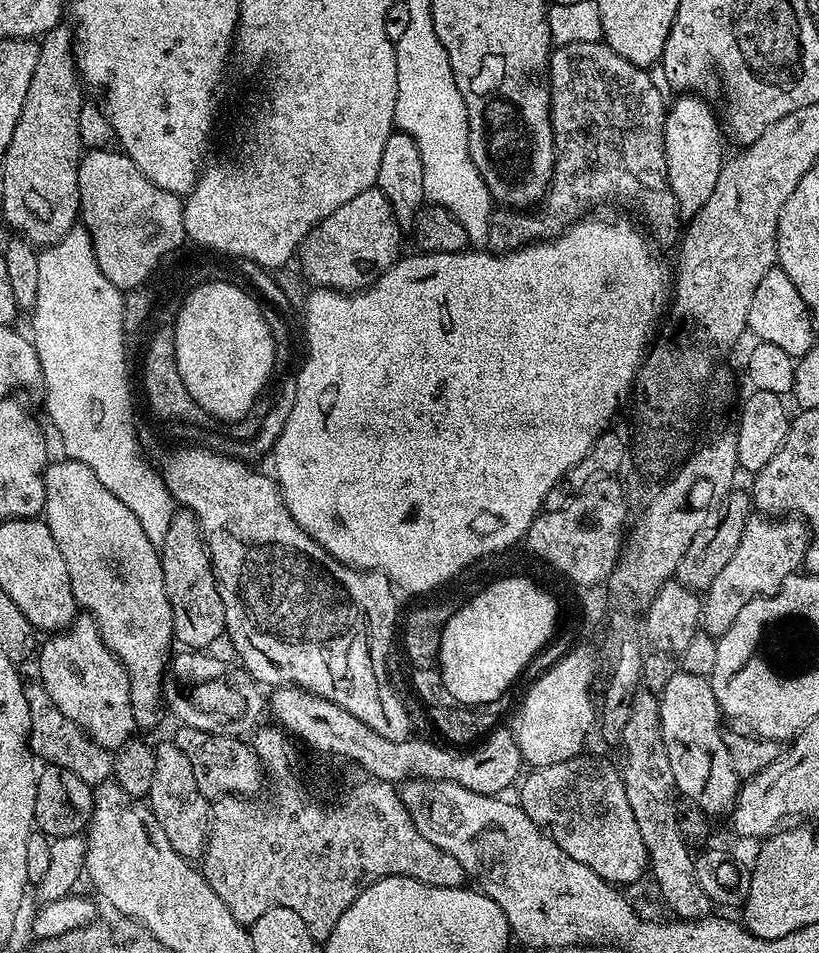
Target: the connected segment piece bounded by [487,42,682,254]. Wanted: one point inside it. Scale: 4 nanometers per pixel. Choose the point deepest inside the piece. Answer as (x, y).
(608, 118)

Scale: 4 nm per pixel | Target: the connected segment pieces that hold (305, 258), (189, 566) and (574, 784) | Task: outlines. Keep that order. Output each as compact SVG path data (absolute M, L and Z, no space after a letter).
M377 187L366 190L358 194L358 198L350 198L346 206L338 206L330 218L310 230L298 249L298 261L305 276L303 279L308 279L313 289L331 288L334 292L349 294L362 292L396 263L400 232L402 226L396 221L386 194L382 194Z
M187 510L172 513L170 530L158 546L162 574L166 586L166 598L170 598L170 610L174 618L172 635L177 645L188 650L208 650L216 639L225 635L222 594L218 594L216 579L212 573L212 559L204 541L204 532L196 516Z
M581 754L554 766L531 769L519 781L518 803L524 813L582 866L590 866L609 884L625 886L649 871L648 851L638 834L623 775L608 760Z

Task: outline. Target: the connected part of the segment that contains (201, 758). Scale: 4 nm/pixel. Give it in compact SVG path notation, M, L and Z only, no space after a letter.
M181 727L179 731L180 749L190 761L190 766L194 769L194 782L198 782L198 790L202 790L204 796L219 798L235 794L252 798L259 793L256 791L266 784L264 763L260 761L258 754L247 739L210 734L206 730L186 727Z

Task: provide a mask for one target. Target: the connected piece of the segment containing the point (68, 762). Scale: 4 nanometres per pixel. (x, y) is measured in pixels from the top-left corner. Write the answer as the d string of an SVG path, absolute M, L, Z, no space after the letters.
M39 682L29 683L25 687L26 702L30 706L30 734L28 742L32 746L32 755L39 758L45 765L70 770L82 778L82 782L103 784L113 779L112 758L113 753L102 747L98 742L91 740L77 724L70 722L58 706L46 694L44 685Z

